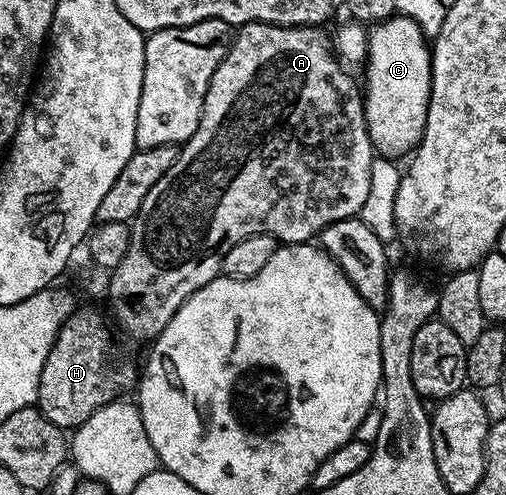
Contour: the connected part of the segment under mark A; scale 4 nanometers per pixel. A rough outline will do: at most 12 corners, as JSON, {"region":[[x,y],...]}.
{"region":[[320,27],[235,30],[146,191],[111,320],[151,343],[250,235],[361,212],[362,89]]}

